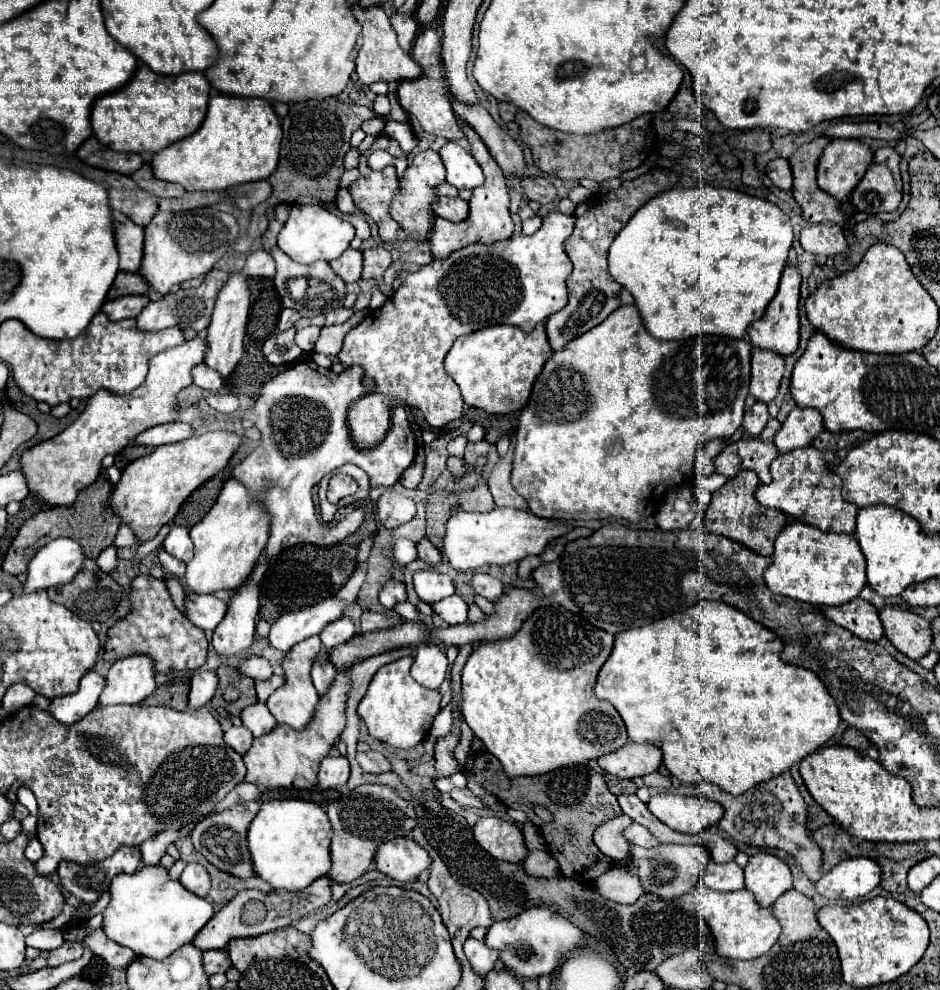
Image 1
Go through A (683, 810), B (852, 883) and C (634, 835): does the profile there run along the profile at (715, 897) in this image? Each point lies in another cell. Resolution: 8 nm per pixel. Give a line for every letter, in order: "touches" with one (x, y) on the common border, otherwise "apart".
A: apart
B: apart
C: apart

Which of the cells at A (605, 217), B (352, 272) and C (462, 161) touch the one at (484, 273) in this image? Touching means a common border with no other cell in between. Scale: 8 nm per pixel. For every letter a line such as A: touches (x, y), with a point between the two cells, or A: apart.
A: touches (570, 273)
B: apart
C: apart

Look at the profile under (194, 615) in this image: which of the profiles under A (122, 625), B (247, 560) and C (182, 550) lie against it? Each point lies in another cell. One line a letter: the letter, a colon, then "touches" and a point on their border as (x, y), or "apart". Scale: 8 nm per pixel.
A: touches (192, 622)
B: touches (199, 593)
C: apart

